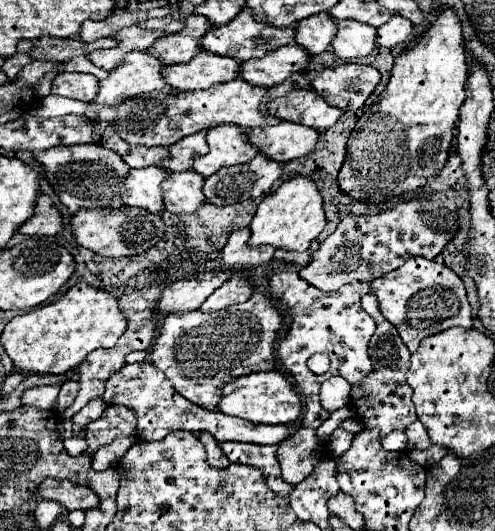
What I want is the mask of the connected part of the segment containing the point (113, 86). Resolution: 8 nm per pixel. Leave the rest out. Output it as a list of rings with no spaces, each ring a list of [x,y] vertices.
[[[128,52],[124,62],[110,70],[108,78],[100,80],[100,92],[92,102],[92,110],[86,112],[86,118],[92,118],[94,112],[102,106],[114,106],[126,98],[140,94],[150,94],[156,90],[168,88],[160,76],[162,62],[148,52]]]

